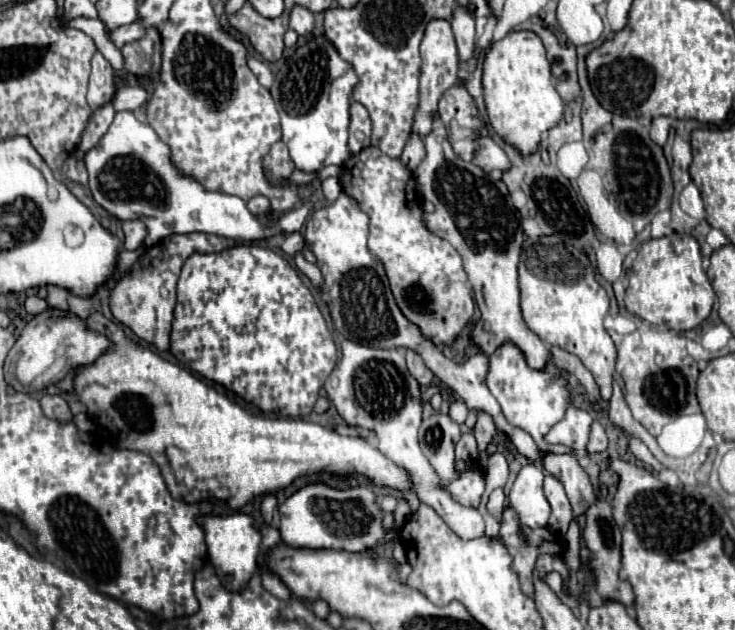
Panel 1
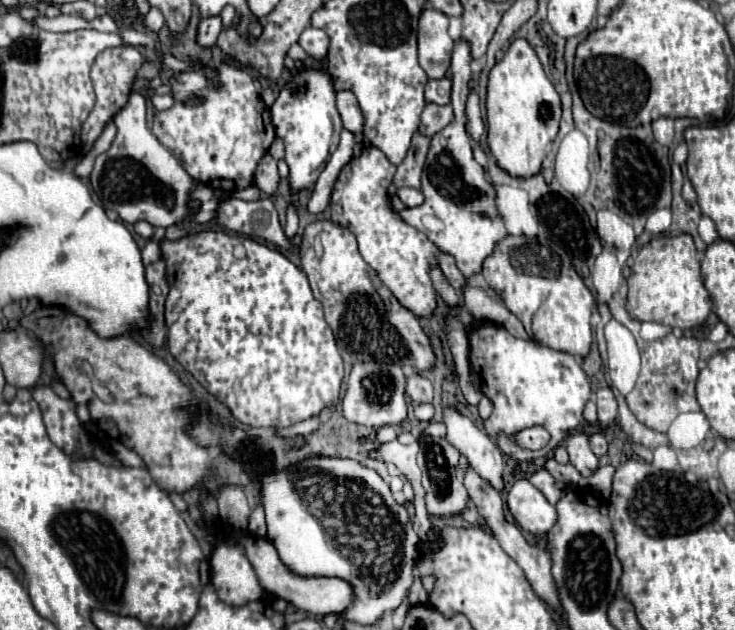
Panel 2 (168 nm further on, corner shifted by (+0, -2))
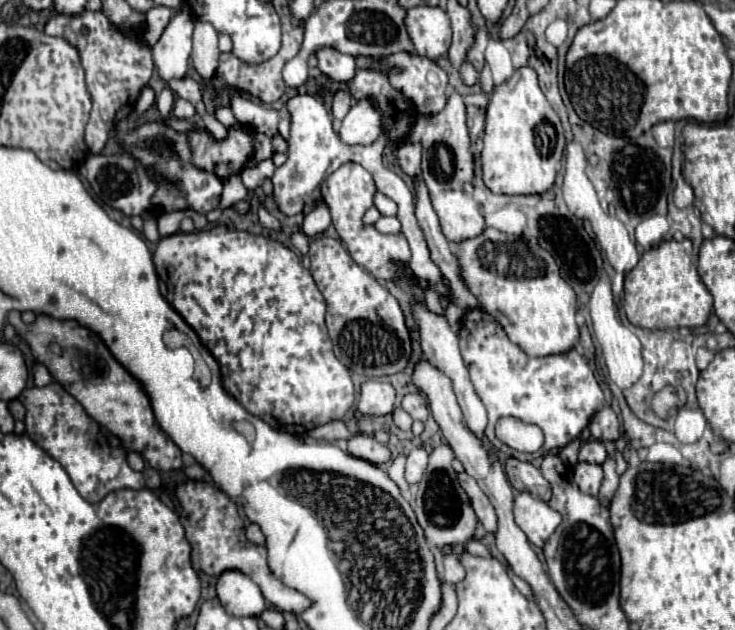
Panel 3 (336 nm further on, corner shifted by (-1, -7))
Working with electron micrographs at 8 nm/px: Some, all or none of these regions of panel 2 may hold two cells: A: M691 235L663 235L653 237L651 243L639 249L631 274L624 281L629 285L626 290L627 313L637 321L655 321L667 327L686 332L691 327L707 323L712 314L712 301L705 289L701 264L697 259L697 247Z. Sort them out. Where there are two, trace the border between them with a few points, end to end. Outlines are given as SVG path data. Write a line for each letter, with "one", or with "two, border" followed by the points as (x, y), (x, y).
A: one

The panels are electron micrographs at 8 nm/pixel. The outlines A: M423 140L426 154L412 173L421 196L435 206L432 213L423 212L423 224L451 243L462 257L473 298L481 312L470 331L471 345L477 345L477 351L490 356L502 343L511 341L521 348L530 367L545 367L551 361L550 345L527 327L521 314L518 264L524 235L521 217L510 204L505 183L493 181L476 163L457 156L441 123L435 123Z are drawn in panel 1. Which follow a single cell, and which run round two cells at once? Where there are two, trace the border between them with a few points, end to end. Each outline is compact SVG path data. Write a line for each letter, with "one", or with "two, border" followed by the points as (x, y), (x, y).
A: one

